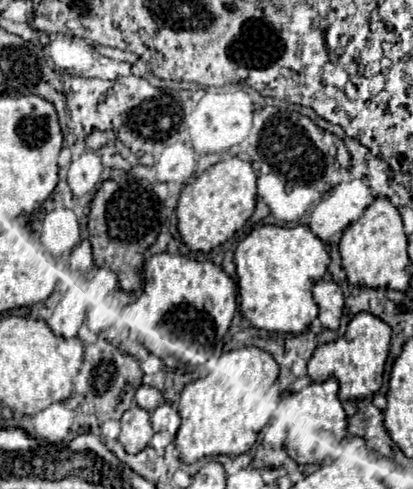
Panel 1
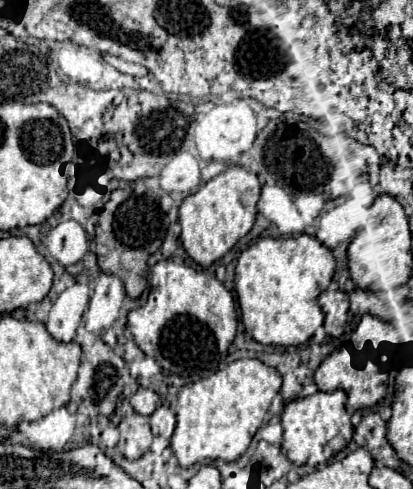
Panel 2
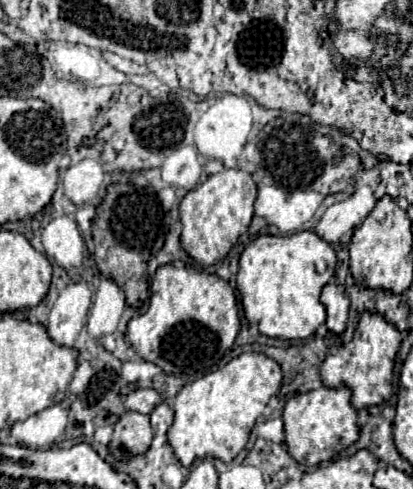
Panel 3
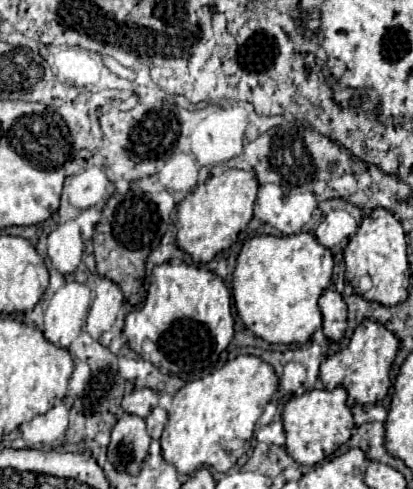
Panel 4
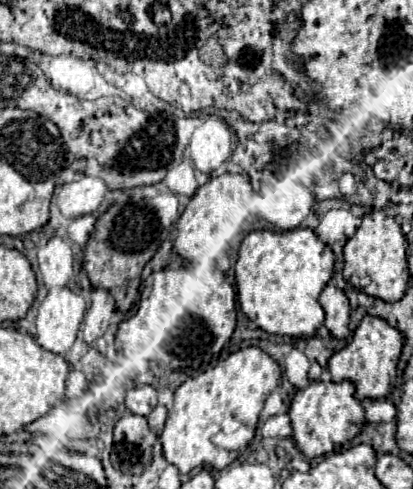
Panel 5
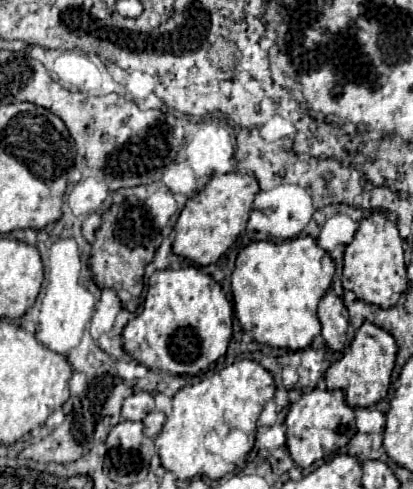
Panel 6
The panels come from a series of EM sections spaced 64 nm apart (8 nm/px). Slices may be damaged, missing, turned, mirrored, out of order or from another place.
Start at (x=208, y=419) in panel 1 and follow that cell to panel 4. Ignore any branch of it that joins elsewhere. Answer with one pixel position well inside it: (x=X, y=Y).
(x=229, y=403)

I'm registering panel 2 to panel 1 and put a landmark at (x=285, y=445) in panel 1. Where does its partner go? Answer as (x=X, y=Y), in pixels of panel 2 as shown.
(x=281, y=446)

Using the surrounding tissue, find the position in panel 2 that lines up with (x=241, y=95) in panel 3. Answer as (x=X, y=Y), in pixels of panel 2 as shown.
(x=242, y=103)

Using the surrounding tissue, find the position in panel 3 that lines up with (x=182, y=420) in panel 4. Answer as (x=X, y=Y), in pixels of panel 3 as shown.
(x=185, y=417)

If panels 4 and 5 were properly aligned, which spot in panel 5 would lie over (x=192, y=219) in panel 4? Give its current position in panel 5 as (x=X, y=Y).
(x=193, y=221)

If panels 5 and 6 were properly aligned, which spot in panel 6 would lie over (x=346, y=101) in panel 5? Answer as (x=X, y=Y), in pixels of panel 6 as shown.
(x=350, y=95)

